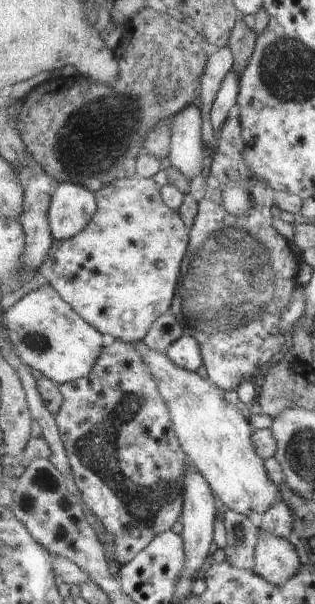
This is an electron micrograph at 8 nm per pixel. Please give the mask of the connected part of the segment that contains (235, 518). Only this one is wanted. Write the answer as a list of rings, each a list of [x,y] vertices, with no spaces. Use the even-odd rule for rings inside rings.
[[[226,512],[225,526],[228,543],[226,545],[228,562],[239,569],[252,570],[256,568],[256,549],[260,541],[261,529],[256,523],[239,512]]]

